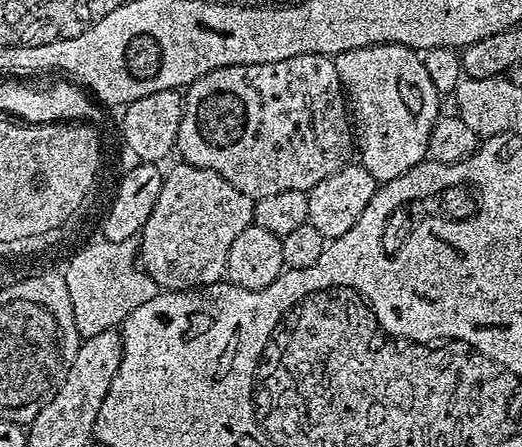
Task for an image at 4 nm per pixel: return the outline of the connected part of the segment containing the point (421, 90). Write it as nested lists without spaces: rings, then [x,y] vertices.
[[[370,45],[334,54],[333,60],[353,114],[357,157],[359,153],[358,160],[369,171],[369,175],[373,175],[376,183],[382,183],[392,181],[401,177],[405,171],[414,169],[428,156],[429,135],[433,131],[435,120],[441,116],[441,95],[433,87],[429,71],[425,71],[422,56],[416,50],[406,49],[404,45]]]

